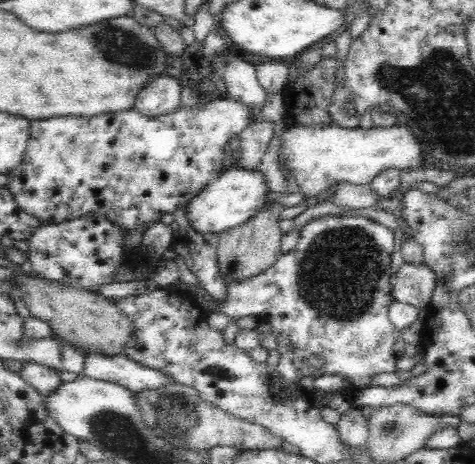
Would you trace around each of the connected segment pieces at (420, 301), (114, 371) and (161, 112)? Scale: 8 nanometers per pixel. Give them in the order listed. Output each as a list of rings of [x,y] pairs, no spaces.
[[[404,262],[394,278],[393,296],[396,301],[425,308],[431,303],[438,282],[435,272],[424,262]]]
[[[100,354],[86,355],[82,374],[84,376],[118,383],[135,393],[143,390],[156,390],[164,385],[176,383],[169,374],[138,364],[126,354],[106,356]]]
[[[176,74],[156,78],[137,94],[133,108],[145,117],[158,118],[173,113],[182,107],[180,90],[182,90],[182,86],[179,84]]]

